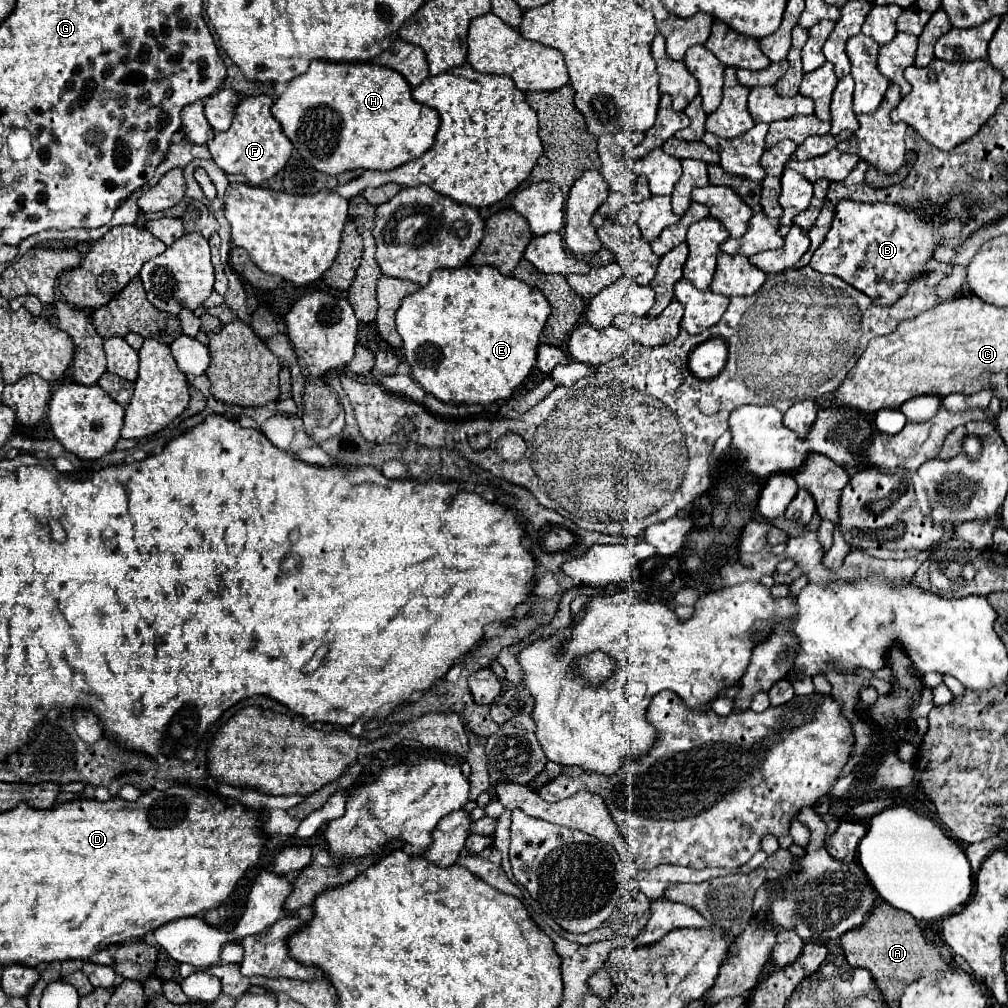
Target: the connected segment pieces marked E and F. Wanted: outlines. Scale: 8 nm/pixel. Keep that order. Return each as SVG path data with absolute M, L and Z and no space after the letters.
M494 267L438 269L428 285L410 293L396 311L396 329L404 341L404 357L412 367L412 377L442 403L494 403L508 399L528 377L536 363L540 331L550 317L550 303L540 289L514 277L500 275Z
M268 95L244 97L234 109L234 119L230 129L224 133L216 133L214 139L210 139L208 151L214 163L224 173L242 173L246 175L246 179L250 179L252 185L262 185L286 165L294 147L290 139L284 135L280 123L272 117L270 107L272 107L272 99Z

